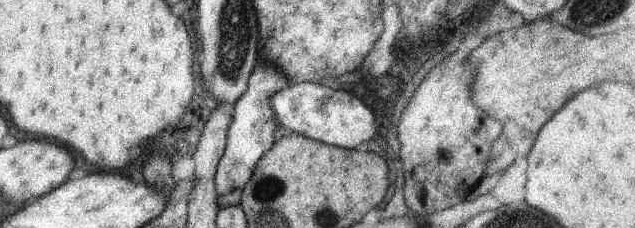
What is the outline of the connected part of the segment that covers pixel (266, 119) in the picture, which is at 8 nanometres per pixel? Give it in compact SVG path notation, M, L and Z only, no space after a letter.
M256 58L255 61L248 77L248 85L233 105L234 113L232 113L232 120L226 133L225 149L218 161L213 178L214 199L219 210L241 204L241 192L246 181L252 175L258 159L274 143L273 133L276 123L272 109L270 109L270 97L288 86L286 77L276 67L272 67L270 63L262 59Z

